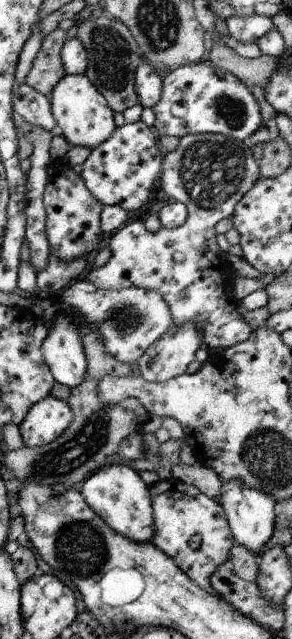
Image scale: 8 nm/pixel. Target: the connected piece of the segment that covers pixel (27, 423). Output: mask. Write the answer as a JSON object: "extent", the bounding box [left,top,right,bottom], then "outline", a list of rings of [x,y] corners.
{"extent":[18,395,74,447],"outline":[[[47,395],[27,411],[18,424],[24,446],[40,447],[53,442],[71,424],[74,414],[67,401]]]}

